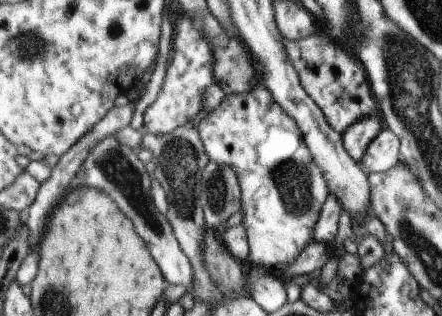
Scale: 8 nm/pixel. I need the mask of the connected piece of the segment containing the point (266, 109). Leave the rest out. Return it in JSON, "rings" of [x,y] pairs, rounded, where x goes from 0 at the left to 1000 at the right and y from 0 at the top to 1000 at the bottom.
{"rings":[[[584,269],[557,297],[514,301],[459,380],[446,386],[446,399],[471,484],[468,506],[516,519],[538,551],[548,595],[545,712],[561,734],[566,823],[577,842],[597,842],[609,854],[665,835],[665,823],[706,759],[710,709],[726,677],[724,661],[735,646],[733,633],[742,633],[733,589],[735,557],[724,557],[717,516],[710,513],[665,373],[620,316],[606,278]]]}

